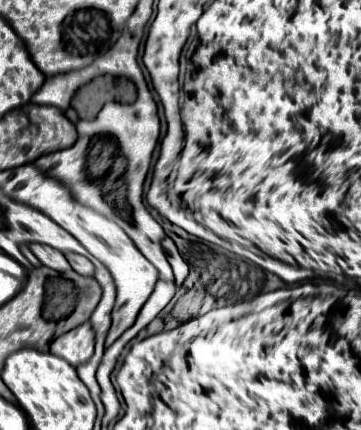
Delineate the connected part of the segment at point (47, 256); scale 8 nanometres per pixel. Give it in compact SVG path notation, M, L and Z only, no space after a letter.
M32 243L32 245L30 245L30 251L40 259L40 263L42 263L42 265L46 265L46 267L50 267L50 269L58 271L58 273L64 273L64 271L68 271L68 269L70 269L70 263L66 261L66 257L64 257L60 251L56 251L56 249L48 247L48 245Z

